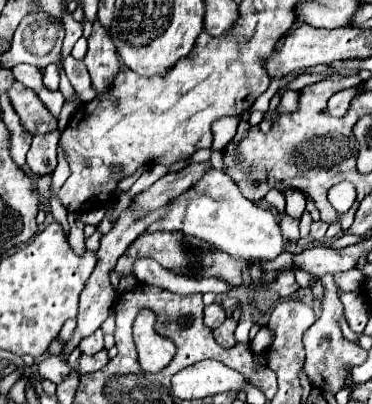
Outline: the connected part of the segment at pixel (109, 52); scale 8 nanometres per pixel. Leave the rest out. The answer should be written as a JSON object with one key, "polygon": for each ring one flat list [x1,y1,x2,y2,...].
{"polygon":[[99,19,93,21,93,31,87,43,89,43,89,49,83,61,89,69,95,91,105,93,109,91,113,77,119,73,119,59,117,59,117,49,111,41,111,33,107,27,99,23]]}

